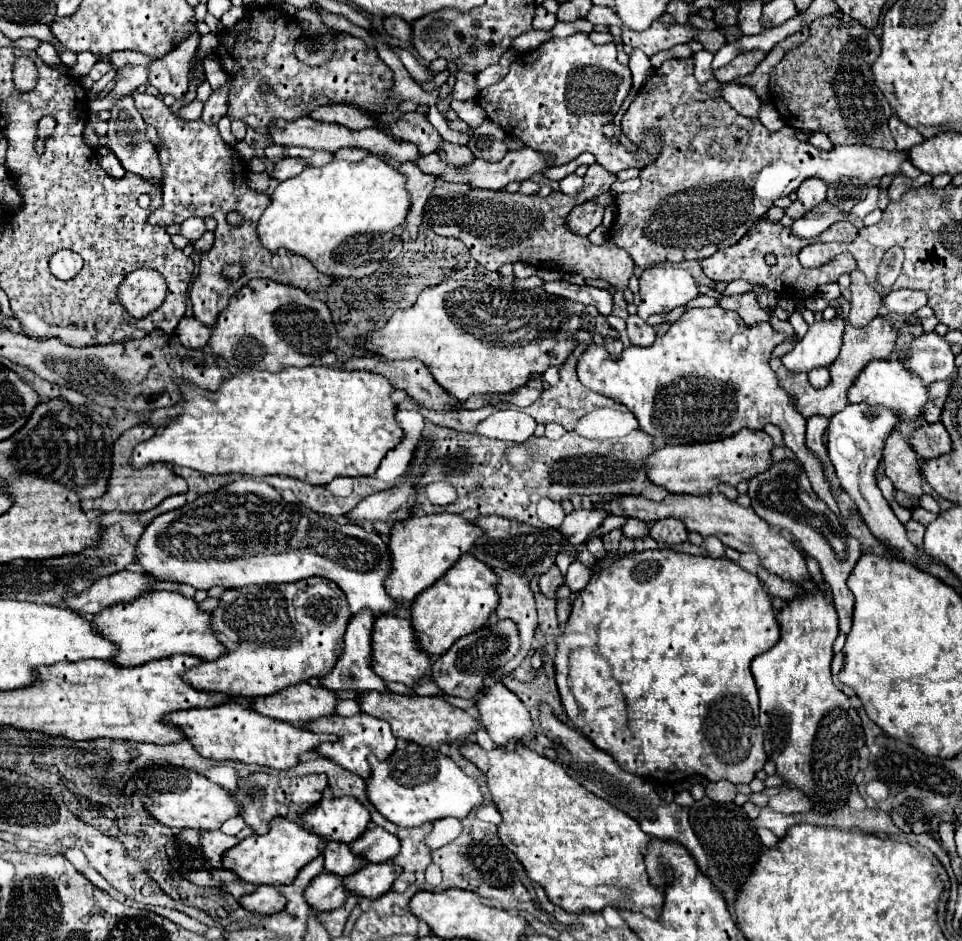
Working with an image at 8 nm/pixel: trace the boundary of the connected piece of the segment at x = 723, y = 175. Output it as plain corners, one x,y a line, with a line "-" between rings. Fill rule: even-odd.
693,56
685,60
665,60
653,74
653,78
639,90
629,104
621,128
623,134
635,140
643,136
647,128
659,128
663,134
663,152
655,162
641,170
641,188
633,194
619,194
617,220
609,230
609,240
629,252
635,266
649,268
661,262
679,264
685,260
701,260
715,250
733,246
749,228
773,206
777,198
789,196
799,184
811,176
823,182
839,182
843,176
869,182
887,174
897,174
907,152
887,152
871,146
833,146
829,152
799,142
795,130
785,126
779,132
769,132
759,120
747,120
735,112
719,94
721,84
713,78
699,84
693,76

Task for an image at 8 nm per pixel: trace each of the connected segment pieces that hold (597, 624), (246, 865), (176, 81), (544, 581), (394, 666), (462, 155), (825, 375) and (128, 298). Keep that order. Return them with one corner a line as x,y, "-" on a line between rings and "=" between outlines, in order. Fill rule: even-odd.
665,548
665,550
635,552
635,554
615,560
607,568
601,568
599,576
593,578
587,584
587,588
575,598
567,626
565,626
563,634
557,638
555,656
557,656
557,644
561,644
561,652
565,652
565,656
599,656
615,672
615,676
621,684
621,694
625,696
625,702
629,706
627,716
617,714
617,710
581,710
581,714
585,716
585,722
587,722
587,726
581,730
581,734
589,736
589,740
599,750
611,754
627,772
663,784
675,784
677,779
678,782
681,782
684,777
687,779
695,774
705,776
711,782
729,780
733,784
749,784
755,778
755,774
759,770
763,770
763,764
767,762
767,756
763,750
763,730
759,726
759,696
757,696
757,688
755,688
755,680
749,670
749,664
755,656
773,648
777,644
777,640
779,640
779,624
775,620
771,600
755,574
745,572
739,564
725,560
725,558
693,556
693,554
683,554
683,552
675,552
675,550
-
575,638
591,638
591,646
595,648
595,652
571,652
573,646
577,646
-
609,718
611,718
611,726
613,726
611,730
623,730
623,732
605,732
605,722
609,724
=
277,816
269,822
267,834
247,836
235,848
225,852
223,868
229,868
231,872
235,872
239,876
239,880
249,882
249,884
271,884
271,886
291,884
293,878
297,876
297,872
309,860
313,860
317,854
321,854
319,844
321,844
321,838
317,834
307,832
297,822
=
195,32
191,38
181,42
175,50
171,50
159,60
153,60
147,64
149,70
149,84
155,86
163,96
171,94
175,98
181,98
189,88
189,62
193,58
193,52
199,44
199,32
=
557,566
549,568
549,572
545,572
539,578
539,588
547,598
555,598
555,594
557,594
561,584
563,584
563,578
561,578
561,570
=
377,616
373,624
373,672
389,682
403,682
405,686
413,686
415,680
423,678
431,670
431,658
417,646
415,634
409,618
393,616
=
441,140
441,152
437,152
439,158
447,164
455,164
455,166
467,166
469,162
473,162
473,154
467,146
457,146
451,142
=
817,368
813,372
809,372
809,382
813,388
825,388
829,384
831,376
829,376
829,370
827,368
=
141,268
131,272
119,286
117,298
133,318
145,318
155,312
167,296
165,278
157,270

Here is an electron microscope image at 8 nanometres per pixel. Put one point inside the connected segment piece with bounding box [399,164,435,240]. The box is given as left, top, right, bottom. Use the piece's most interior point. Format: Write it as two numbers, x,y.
419,184

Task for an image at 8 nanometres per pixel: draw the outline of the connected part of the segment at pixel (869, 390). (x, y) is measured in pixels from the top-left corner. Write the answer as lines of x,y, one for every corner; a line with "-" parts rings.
873,360
863,370
861,376
853,382
853,388
849,388
849,402
865,402
865,404
883,404
897,412
901,420
905,418
921,418
921,408
927,402
927,388
921,384
921,380
905,370
905,366
899,360

